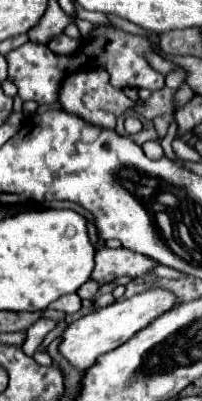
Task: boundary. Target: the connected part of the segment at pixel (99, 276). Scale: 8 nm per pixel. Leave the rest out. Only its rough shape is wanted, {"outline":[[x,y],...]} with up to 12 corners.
{"outline":[[101,247],[91,279],[97,285],[117,277],[143,277],[157,263],[125,247]]}

